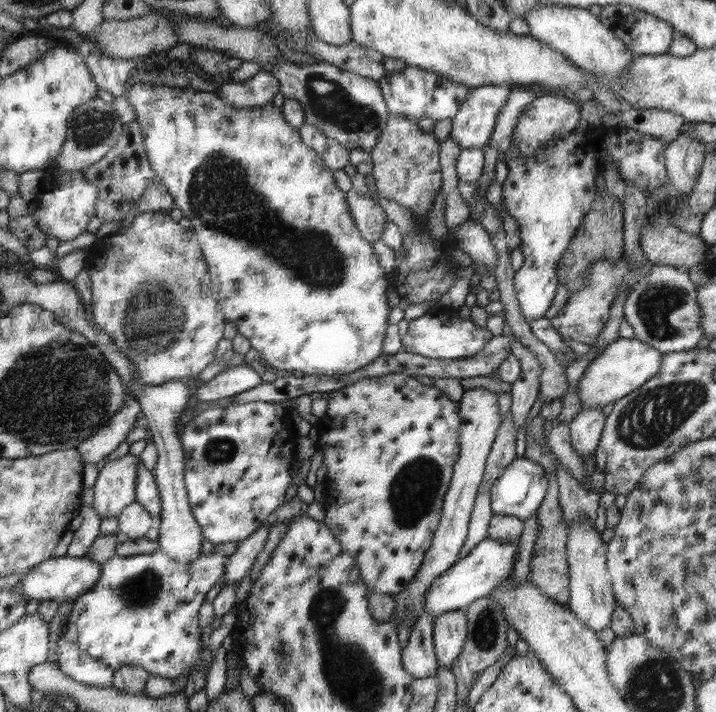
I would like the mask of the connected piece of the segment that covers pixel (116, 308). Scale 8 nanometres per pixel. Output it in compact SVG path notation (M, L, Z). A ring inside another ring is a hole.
M162 211L139 213L132 220L130 227L122 229L122 231L118 230L107 237L97 239L93 245L88 247L85 270L92 282L92 301L87 305L89 308L89 319L98 328L104 330L104 332L108 332L108 336L112 336L112 340L119 346L120 352L126 353L128 360L132 360L132 364L136 364L136 376L140 378L142 384L148 384L148 386L159 385L176 379L193 381L206 366L210 366L216 360L215 352L218 342L224 338L226 318L219 307L219 301L216 302L218 299L212 296L208 264L204 261L202 249L198 248L198 238L196 238L194 231L190 232L190 230L186 230L176 220L172 220L168 214L162 214Z

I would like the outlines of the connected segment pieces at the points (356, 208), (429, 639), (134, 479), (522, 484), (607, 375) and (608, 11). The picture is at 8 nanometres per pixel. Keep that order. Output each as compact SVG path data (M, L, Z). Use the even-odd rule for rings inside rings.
M353 190L348 192L347 199L355 219L355 225L359 228L364 240L373 243L380 240L382 230L388 221L383 207L380 207L372 195L358 194Z
M423 611L410 631L408 644L403 647L404 668L416 678L435 676L439 666L433 645L434 624L435 618Z
M127 453L116 460L108 461L100 469L92 490L93 506L100 519L122 514L124 508L135 502L135 488L138 483L139 457Z
M518 455L503 471L500 478L492 485L490 498L494 514L514 516L523 522L536 515L548 490L548 475L542 465Z
M619 337L610 343L602 353L586 367L578 382L581 410L584 408L600 408L610 402L616 402L638 391L644 383L655 378L663 364L663 353L652 348L647 341L638 338Z
M626 4L606 5L600 20L638 56L669 55L675 30L668 21Z

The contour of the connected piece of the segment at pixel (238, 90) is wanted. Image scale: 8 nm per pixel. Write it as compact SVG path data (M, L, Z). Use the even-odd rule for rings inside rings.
M260 71L250 80L224 83L215 91L235 108L260 108L273 102L274 95L280 92L280 80L271 73Z

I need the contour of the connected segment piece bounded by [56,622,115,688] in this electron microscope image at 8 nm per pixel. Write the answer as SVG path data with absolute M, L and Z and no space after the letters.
M66 622L63 624L62 633L57 641L59 660L56 663L60 671L86 686L112 687L112 676L115 671L90 657L84 650L80 650L79 645L68 640L64 633L66 633Z

